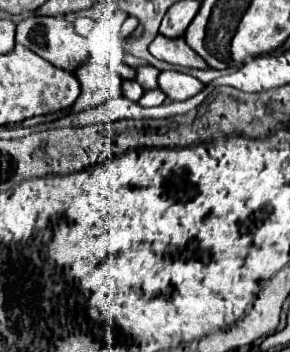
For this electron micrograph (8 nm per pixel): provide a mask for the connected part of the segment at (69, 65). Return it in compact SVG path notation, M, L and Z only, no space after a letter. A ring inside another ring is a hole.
M30 16L30 18L24 18L16 28L16 40L20 44L24 44L26 48L30 48L32 52L36 52L38 56L42 56L44 60L52 62L54 66L58 66L62 70L70 70L70 72L74 72L88 56L88 50L86 50L82 38L74 32L74 24L68 22L64 16Z

